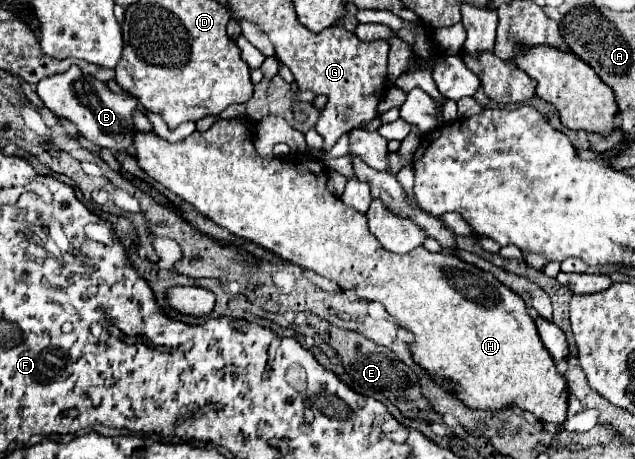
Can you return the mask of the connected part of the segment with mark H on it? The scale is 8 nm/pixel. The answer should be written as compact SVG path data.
M222 120L206 132L198 132L198 138L186 138L174 144L156 134L138 132L134 138L136 160L150 178L234 236L254 242L300 268L314 270L318 276L334 280L342 290L352 290L360 300L378 300L386 312L414 336L410 342L414 362L430 372L436 382L460 398L468 408L504 410L518 406L536 420L562 428L568 412L566 378L556 370L552 356L548 356L538 336L536 322L518 294L498 282L490 272L460 260L456 254L432 254L424 248L416 248L408 254L384 250L370 234L363 213L346 206L338 197L331 203L326 200L326 168L320 160L310 156L302 156L296 164L280 158L264 160L254 150L250 126L252 124L242 124L240 120Z

